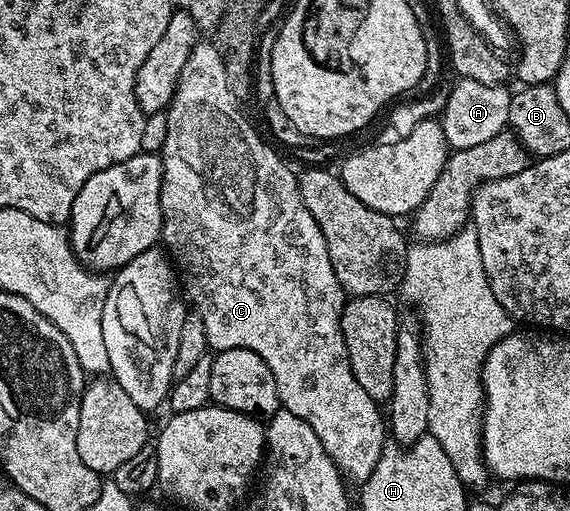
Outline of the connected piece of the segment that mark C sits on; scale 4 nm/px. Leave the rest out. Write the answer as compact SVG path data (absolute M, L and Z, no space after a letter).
M200 40L185 63L185 71L181 71L181 79L177 83L177 91L165 112L168 117L168 135L161 150L163 158L163 178L161 179L161 215L163 216L162 244L166 252L173 258L174 268L181 278L182 288L199 314L201 323L205 323L205 335L208 346L212 350L248 349L261 359L265 359L265 367L273 371L273 379L277 383L279 404L284 409L293 411L297 419L305 419L313 431L317 431L317 439L321 439L321 447L333 459L340 474L348 482L362 483L373 475L373 467L377 467L377 459L381 459L384 445L388 444L389 431L385 426L385 415L380 402L369 399L369 395L357 383L357 375L349 367L349 355L345 347L345 339L341 331L341 315L345 304L343 284L337 279L337 271L333 271L333 262L329 259L329 247L325 247L325 235L321 235L321 227L317 227L317 219L309 215L309 207L301 199L299 178L296 170L291 170L279 158L280 150L274 144L266 145L259 138L259 133L247 122L247 117L239 109L233 91L229 91L227 63L218 44Z

